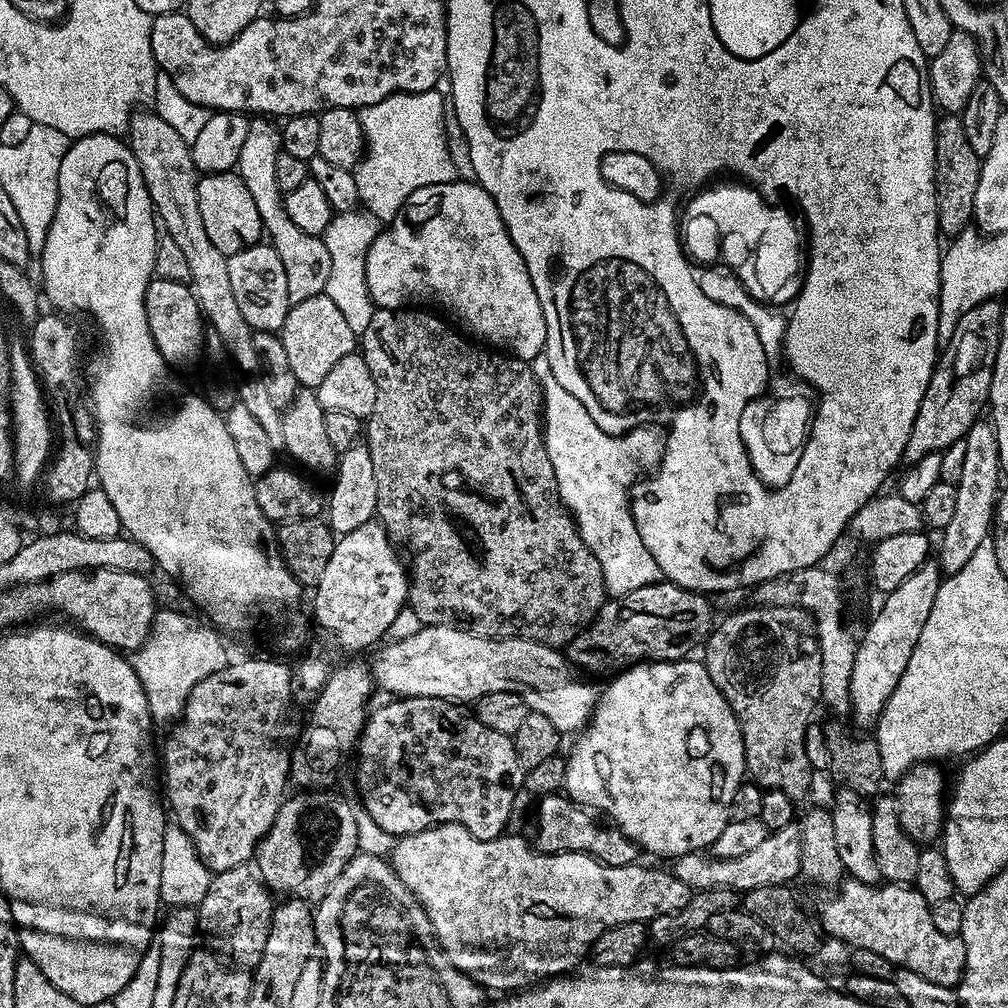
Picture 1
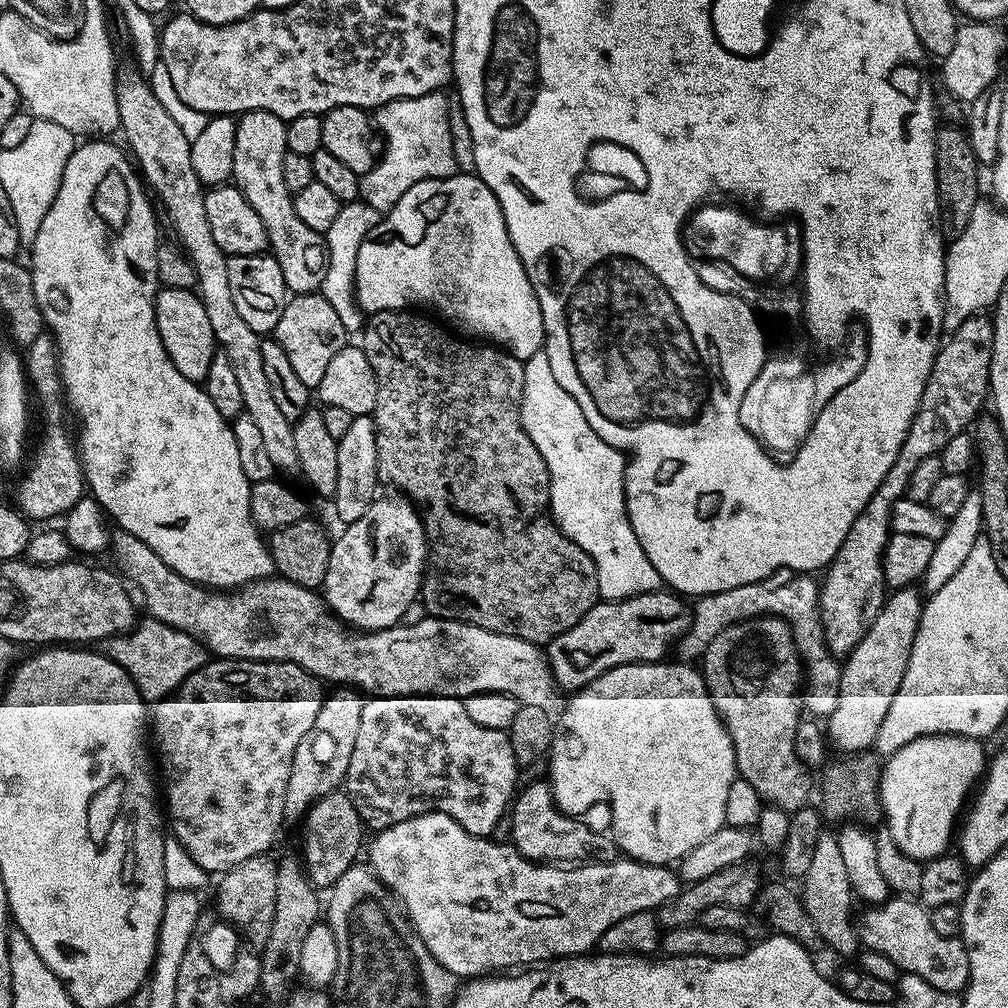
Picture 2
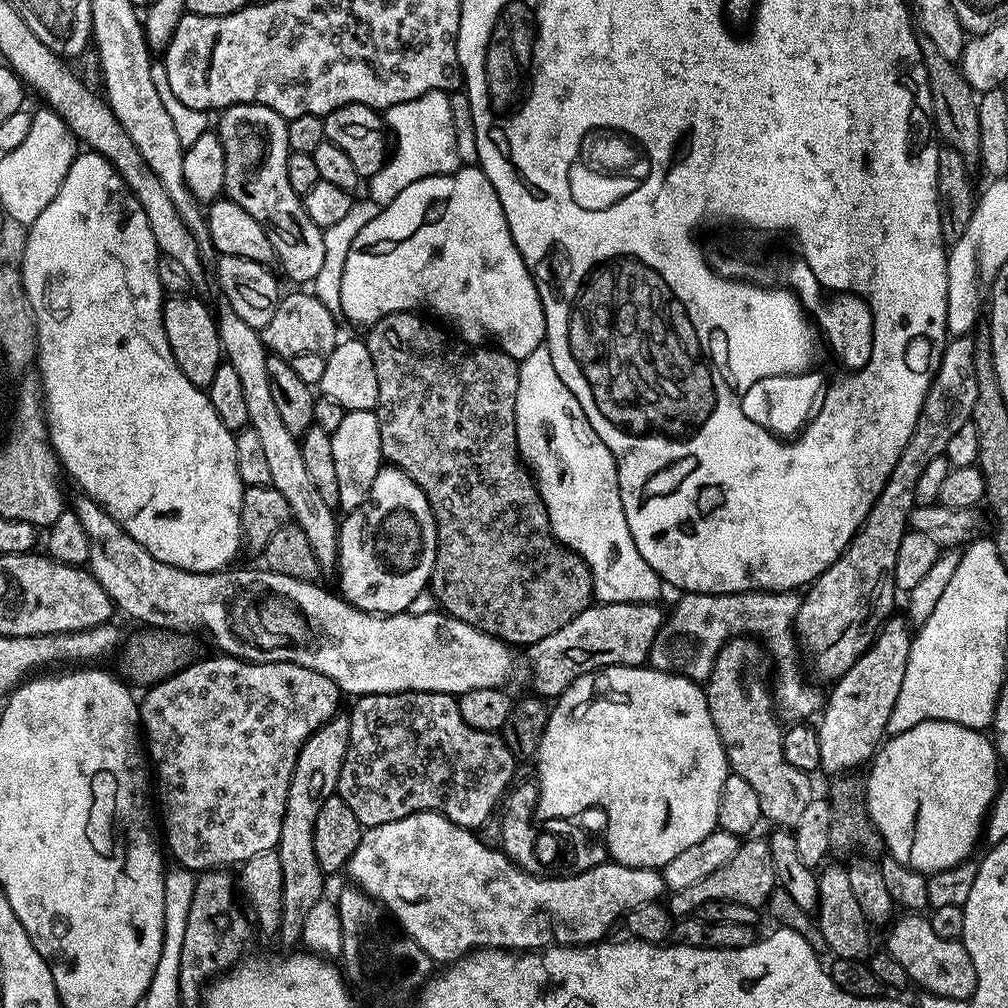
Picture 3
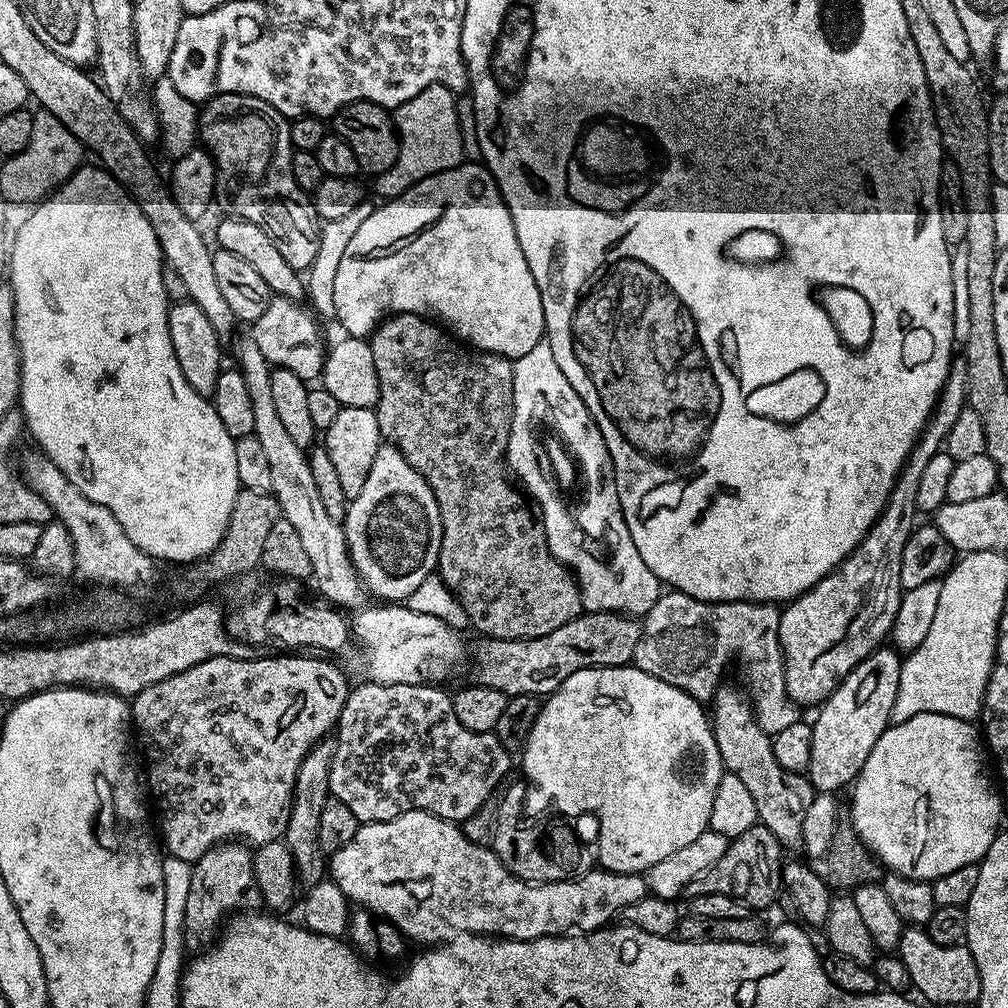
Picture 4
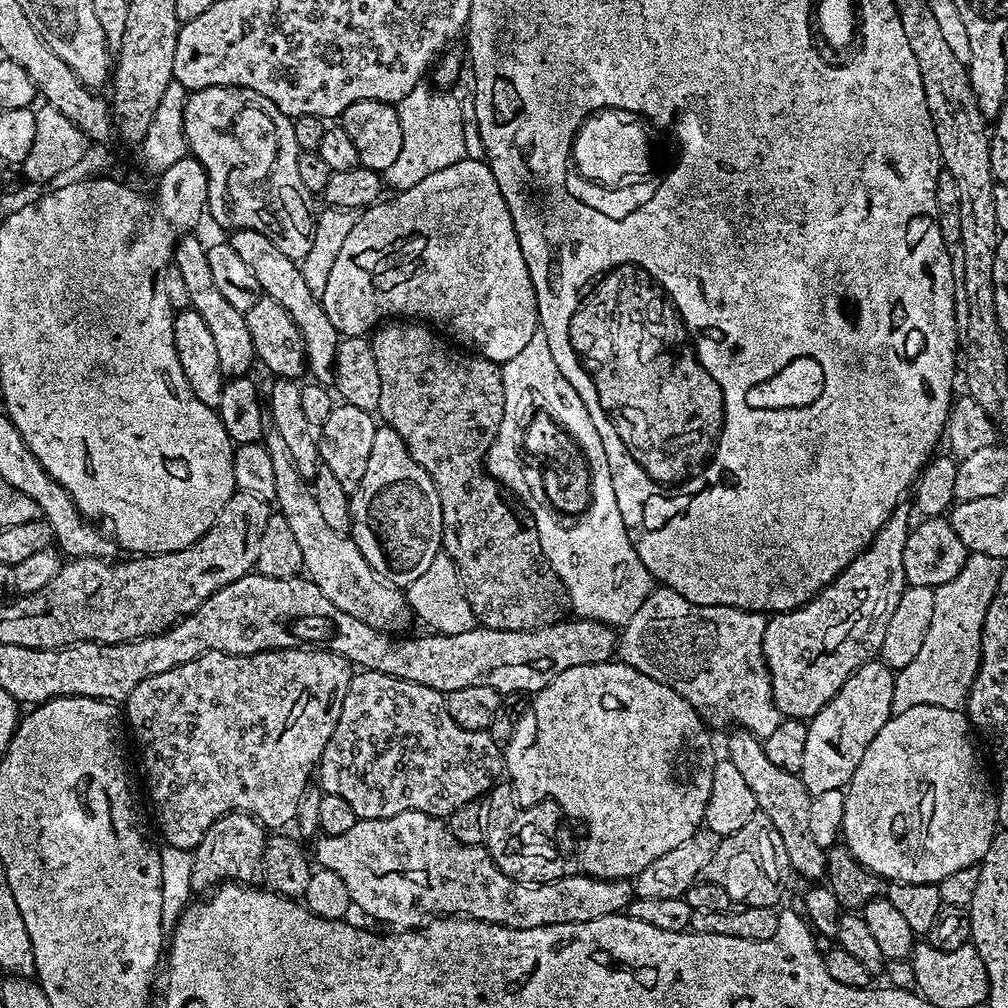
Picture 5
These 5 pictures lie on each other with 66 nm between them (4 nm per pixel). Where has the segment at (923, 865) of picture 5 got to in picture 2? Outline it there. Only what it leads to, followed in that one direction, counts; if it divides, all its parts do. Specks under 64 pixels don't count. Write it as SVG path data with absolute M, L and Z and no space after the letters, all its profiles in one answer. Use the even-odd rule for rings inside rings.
M923 736L902 746L902 750L883 761L883 772L880 775L880 807L886 821L886 831L894 838L894 842L898 842L903 852L910 854L910 858L927 862L949 851L948 843L951 840L953 843L958 821L986 771L984 746L981 741L965 736Z

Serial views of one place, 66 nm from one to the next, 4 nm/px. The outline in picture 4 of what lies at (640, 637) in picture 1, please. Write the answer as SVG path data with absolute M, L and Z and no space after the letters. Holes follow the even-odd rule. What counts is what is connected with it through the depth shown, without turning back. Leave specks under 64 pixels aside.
M588 612L575 616L566 626L558 626L558 630L550 630L550 634L530 638L529 640L490 640L481 639L476 648L476 657L472 664L476 667L475 683L486 688L503 692L507 697L532 695L547 698L551 692L558 690L562 682L576 676L578 670L587 668L622 668L632 664L632 655L638 646L638 638L642 624L639 619L629 618L619 612Z

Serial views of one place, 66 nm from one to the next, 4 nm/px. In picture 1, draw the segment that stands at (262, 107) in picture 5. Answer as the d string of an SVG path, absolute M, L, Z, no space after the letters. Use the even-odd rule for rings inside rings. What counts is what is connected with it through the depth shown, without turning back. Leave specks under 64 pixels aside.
M255 117L248 126L246 134L246 142L242 142L242 154L238 158L236 168L239 171L242 182L246 182L246 190L250 190L251 196L254 197L254 206L258 206L258 214L264 223L264 231L267 239L272 245L272 249L278 254L278 258L282 258L282 266L286 270L286 290L288 291L289 305L298 302L306 302L306 298L314 298L321 295L326 286L326 281L330 279L330 250L326 250L323 239L314 234L306 234L306 230L302 230L298 226L294 226L290 214L286 214L286 206L284 205L284 193L280 191L278 182L274 175L274 162L278 162L278 154L280 153L280 130L275 123L272 123L265 117Z

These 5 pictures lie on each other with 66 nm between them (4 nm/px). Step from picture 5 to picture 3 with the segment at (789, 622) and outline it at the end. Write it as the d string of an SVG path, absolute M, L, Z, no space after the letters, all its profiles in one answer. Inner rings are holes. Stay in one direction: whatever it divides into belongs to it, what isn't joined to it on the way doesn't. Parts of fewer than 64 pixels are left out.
M968 334L952 336L944 345L944 353L932 373L932 384L922 402L918 422L914 422L914 434L910 434L906 450L898 454L898 462L894 462L894 470L890 470L882 494L878 494L874 506L870 506L870 514L846 550L803 593L794 632L803 651L805 648L812 659L813 670L827 682L835 682L846 675L850 666L854 666L872 645L883 629L884 621L893 615L895 608L892 607L898 599L894 562L898 560L898 546L902 546L902 538L910 530L908 516L917 505L919 478L929 462L944 455L954 434L958 434L958 430L972 418L974 401L978 398L975 349L975 339Z

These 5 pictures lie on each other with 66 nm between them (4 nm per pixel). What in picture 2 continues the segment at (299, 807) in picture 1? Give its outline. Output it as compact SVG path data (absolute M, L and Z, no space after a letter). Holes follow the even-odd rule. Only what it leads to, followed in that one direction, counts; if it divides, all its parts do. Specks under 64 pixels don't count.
M343 790L326 794L310 805L302 817L303 824L299 855L302 857L304 870L317 889L331 889L332 884L338 882L338 878L342 878L342 874L346 874L346 870L350 870L357 863L359 856L356 855L359 852L361 855L362 845L365 843L366 825L360 819L358 810L354 810L354 802L350 802L347 792Z

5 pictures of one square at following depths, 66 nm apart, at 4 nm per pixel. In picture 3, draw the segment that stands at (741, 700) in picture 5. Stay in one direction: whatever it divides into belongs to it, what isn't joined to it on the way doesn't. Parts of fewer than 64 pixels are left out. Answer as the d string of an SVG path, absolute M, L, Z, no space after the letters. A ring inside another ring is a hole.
M753 590L750 592L739 592L738 594L702 594L701 592L684 592L681 595L681 600L677 602L676 605L673 606L672 612L670 611L664 617L664 624L658 630L658 634L654 638L654 642L650 646L650 650L648 651L647 663L651 665L653 668L657 668L658 670L662 670L663 672L673 672L674 674L678 674L679 676L685 676L686 678L690 678L691 680L697 682L707 681L708 675L710 674L710 670L714 666L714 658L718 658L718 650L722 650L722 646L728 640L732 639L734 636L751 636L759 641L761 641L771 659L774 661L774 664L777 664L780 667L780 677L775 677L774 680L774 703L776 705L776 711L781 719L784 722L804 722L809 719L808 717L808 700L804 697L804 692L800 688L788 688L791 684L796 684L800 680L800 668L796 665L796 648L798 652L798 640L794 635L794 625L796 623L796 615L798 614L798 610L800 609L800 601L801 597L797 595L795 591L791 592L762 592L759 590Z

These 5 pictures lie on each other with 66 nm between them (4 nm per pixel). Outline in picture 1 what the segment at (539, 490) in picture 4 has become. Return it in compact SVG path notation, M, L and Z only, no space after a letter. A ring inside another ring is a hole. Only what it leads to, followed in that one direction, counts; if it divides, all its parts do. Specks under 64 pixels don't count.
M540 353L530 362L542 392L542 427L546 454L550 454L550 466L554 466L554 478L558 478L558 494L565 508L572 513L578 530L590 546L598 566L602 566L604 590L615 598L642 590L642 586L661 583L660 567L654 562L654 554L646 550L638 534L638 526L632 517L630 489L634 483L636 460L645 452L659 457L662 452L662 436L645 426L622 436L612 436L586 414L586 406L563 386L553 381L549 356Z

